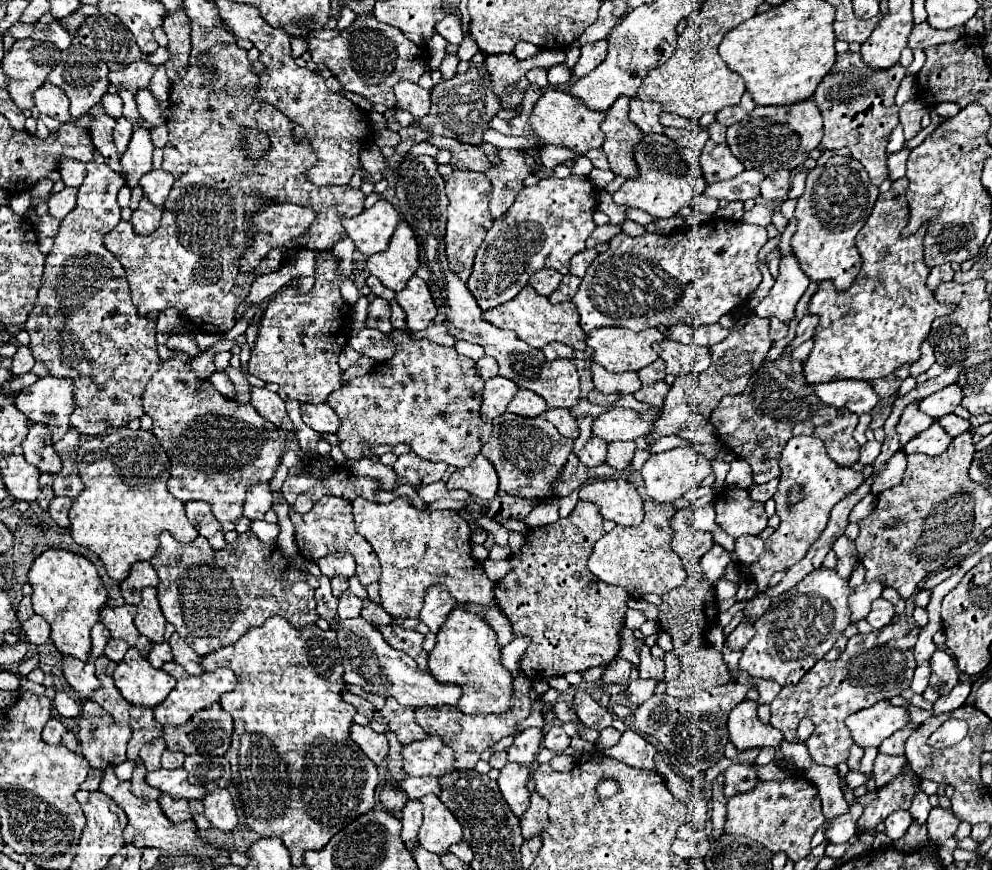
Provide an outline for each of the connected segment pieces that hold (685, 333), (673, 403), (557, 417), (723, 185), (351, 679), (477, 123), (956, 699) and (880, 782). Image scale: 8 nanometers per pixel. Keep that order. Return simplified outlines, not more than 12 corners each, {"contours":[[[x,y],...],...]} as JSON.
{"contours":[[[688,324],[668,328],[668,338],[680,344],[694,342],[694,328]],[[742,316],[706,372],[677,377],[654,430],[678,434],[740,394],[774,344],[768,318]],[[546,410],[544,420],[552,422],[562,436],[576,440],[580,434],[570,410]],[[758,170],[710,184],[706,196],[748,200],[760,196]],[[364,618],[342,620],[346,684],[402,706],[458,706]],[[484,68],[434,86],[432,134],[480,144],[500,110]],[[958,682],[934,702],[934,714],[952,712],[968,698],[970,682]],[[878,754],[872,770],[876,788],[902,772],[904,756]]]}

